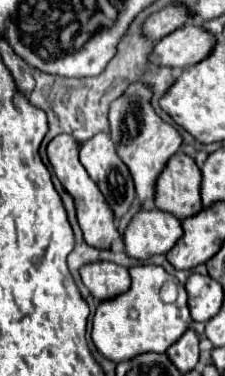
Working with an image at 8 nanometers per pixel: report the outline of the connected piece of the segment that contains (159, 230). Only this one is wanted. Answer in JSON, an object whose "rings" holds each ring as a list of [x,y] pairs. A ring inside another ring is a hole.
{"rings":[[[160,209],[138,211],[124,233],[126,255],[134,259],[148,259],[168,253],[182,237],[182,223]]]}

